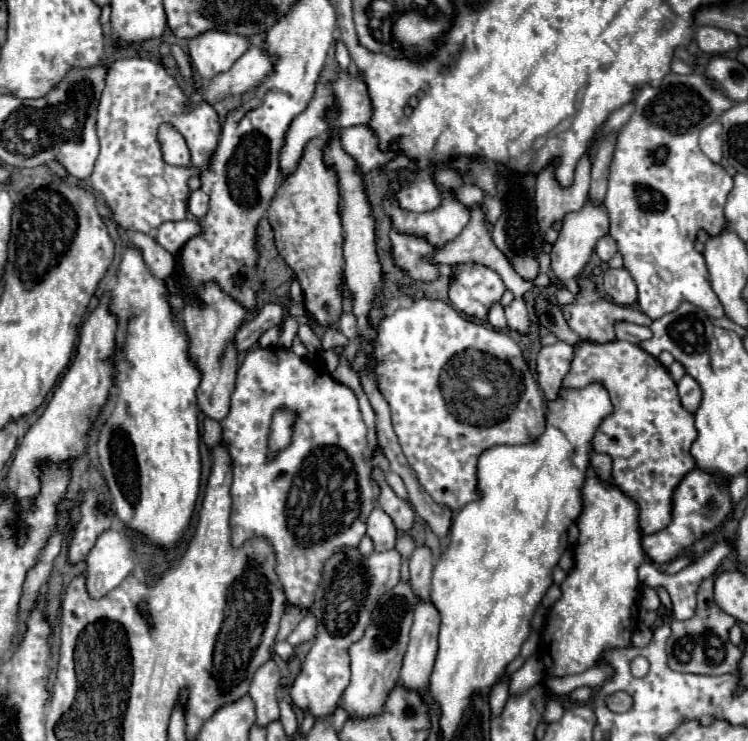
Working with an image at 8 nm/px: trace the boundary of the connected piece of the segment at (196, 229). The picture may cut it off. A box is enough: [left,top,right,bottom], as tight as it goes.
[155,219,201,251]

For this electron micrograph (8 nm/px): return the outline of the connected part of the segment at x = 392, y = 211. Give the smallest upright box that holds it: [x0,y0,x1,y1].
[383,191,469,249]

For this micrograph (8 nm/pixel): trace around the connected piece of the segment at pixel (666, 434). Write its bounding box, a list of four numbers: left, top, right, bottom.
[563,341,697,535]

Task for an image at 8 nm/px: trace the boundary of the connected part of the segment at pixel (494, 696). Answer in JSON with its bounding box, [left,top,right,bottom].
[489,681,509,717]

